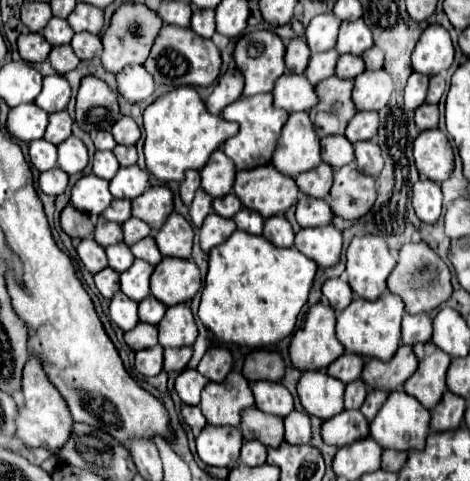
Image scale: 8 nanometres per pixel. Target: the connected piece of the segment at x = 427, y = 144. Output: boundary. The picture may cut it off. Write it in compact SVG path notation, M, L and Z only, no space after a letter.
M424 130L414 140L414 160L420 176L432 182L444 182L454 170L454 152L448 138L438 130Z

